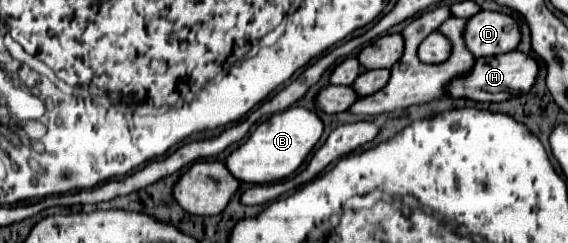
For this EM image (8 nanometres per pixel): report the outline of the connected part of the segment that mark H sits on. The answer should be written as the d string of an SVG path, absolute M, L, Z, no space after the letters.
M510 51L504 55L494 55L494 57L480 57L472 71L466 77L454 79L448 85L448 93L452 97L466 97L472 101L506 101L512 97L518 97L522 93L528 93L532 85L536 83L538 77L538 63L534 57L522 53L522 51Z

